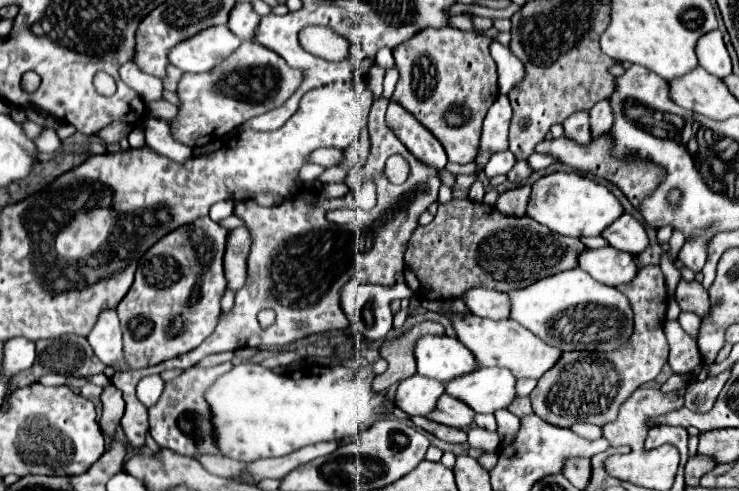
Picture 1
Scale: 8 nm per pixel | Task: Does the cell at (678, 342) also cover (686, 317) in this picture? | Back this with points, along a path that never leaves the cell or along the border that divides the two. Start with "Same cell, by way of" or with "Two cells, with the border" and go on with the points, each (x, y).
Two cells, with the border (678, 321), (678, 323), (681, 325), (681, 328), (686, 332), (686, 335), (688, 335), (688, 337), (691, 337), (694, 341), (697, 342)

